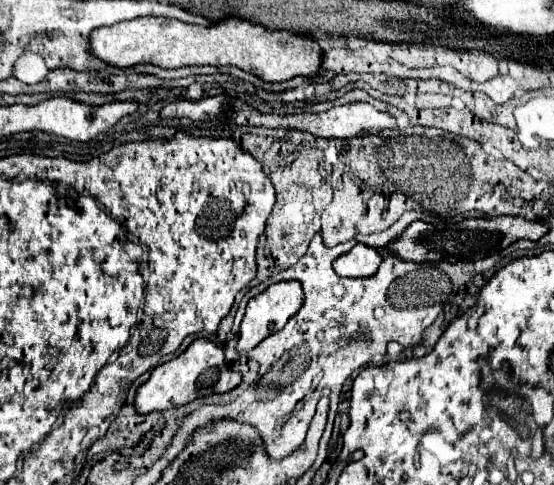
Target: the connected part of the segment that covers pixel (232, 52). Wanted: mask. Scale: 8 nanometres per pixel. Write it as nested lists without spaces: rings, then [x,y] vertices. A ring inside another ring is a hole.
[[[138,18],[130,22],[116,22],[102,26],[90,34],[90,52],[118,68],[136,64],[154,64],[160,68],[184,66],[238,66],[264,82],[284,82],[294,76],[316,76],[320,70],[322,50],[312,36],[292,32],[272,32],[260,24],[238,18],[226,18],[210,28],[186,24],[170,18]]]

